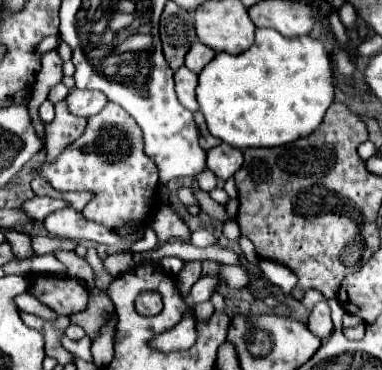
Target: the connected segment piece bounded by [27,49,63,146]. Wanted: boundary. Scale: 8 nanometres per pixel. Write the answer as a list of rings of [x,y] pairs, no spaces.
[[[53,49],[53,51],[49,51],[49,53],[45,53],[45,55],[41,57],[41,71],[39,71],[39,75],[37,75],[31,101],[27,103],[35,131],[37,131],[39,137],[43,139],[43,146],[45,144],[45,124],[39,119],[38,109],[39,105],[47,99],[49,89],[51,89],[53,85],[61,83],[61,77],[63,77],[61,65],[63,65],[63,61],[61,61],[57,49]]]

